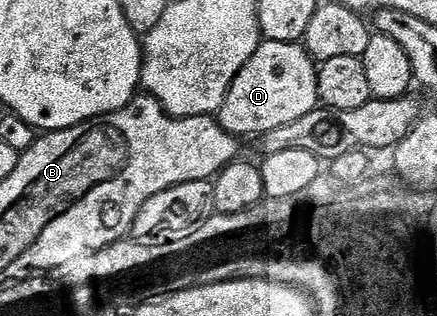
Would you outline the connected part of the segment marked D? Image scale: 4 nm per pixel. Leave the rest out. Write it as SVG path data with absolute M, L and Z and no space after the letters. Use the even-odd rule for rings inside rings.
M267 39L236 73L216 118L230 135L257 137L312 113L318 106L318 67L305 46Z

